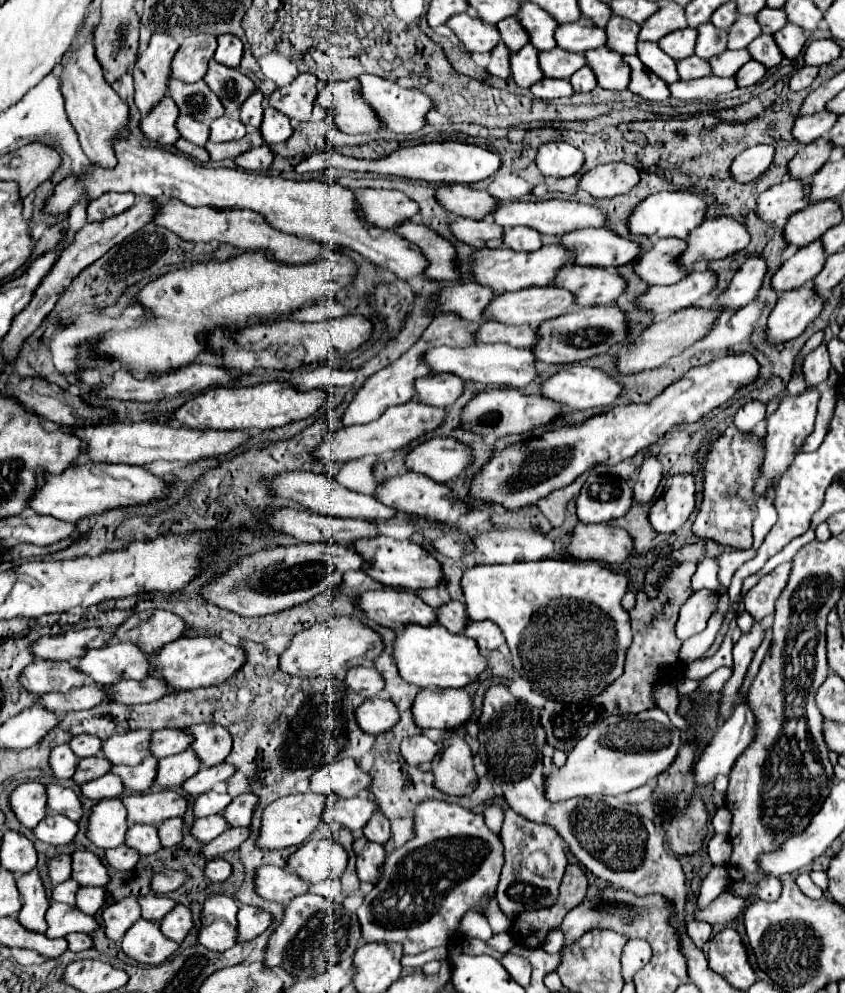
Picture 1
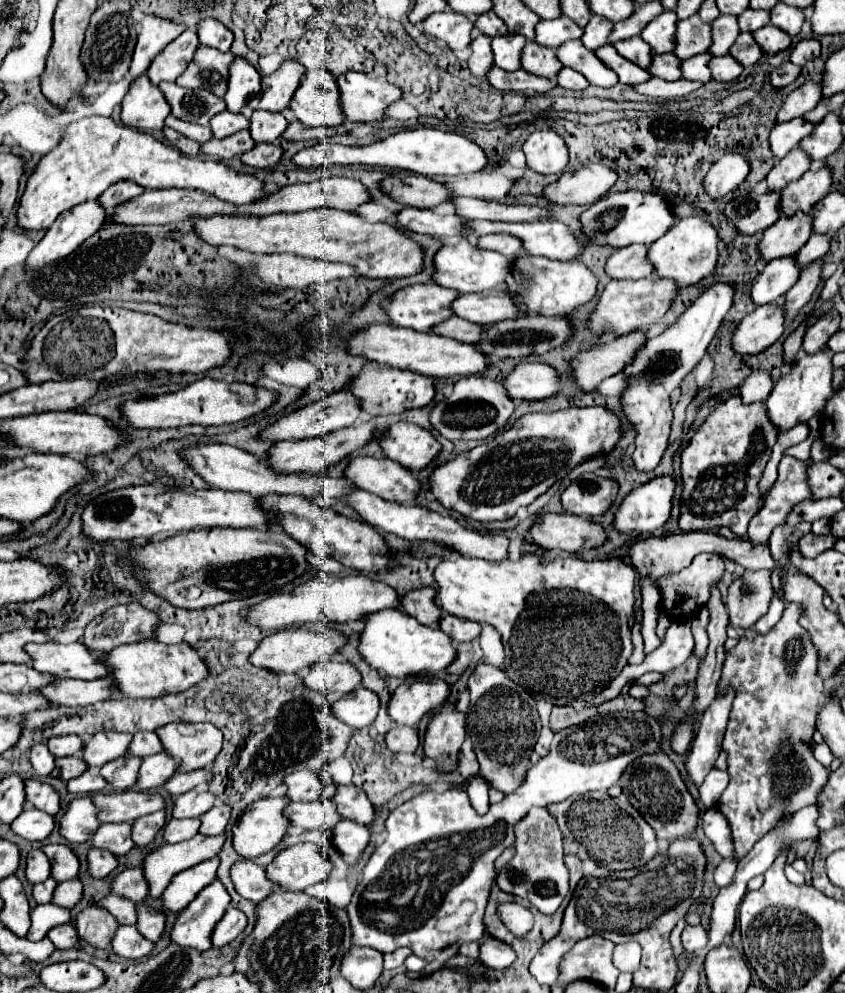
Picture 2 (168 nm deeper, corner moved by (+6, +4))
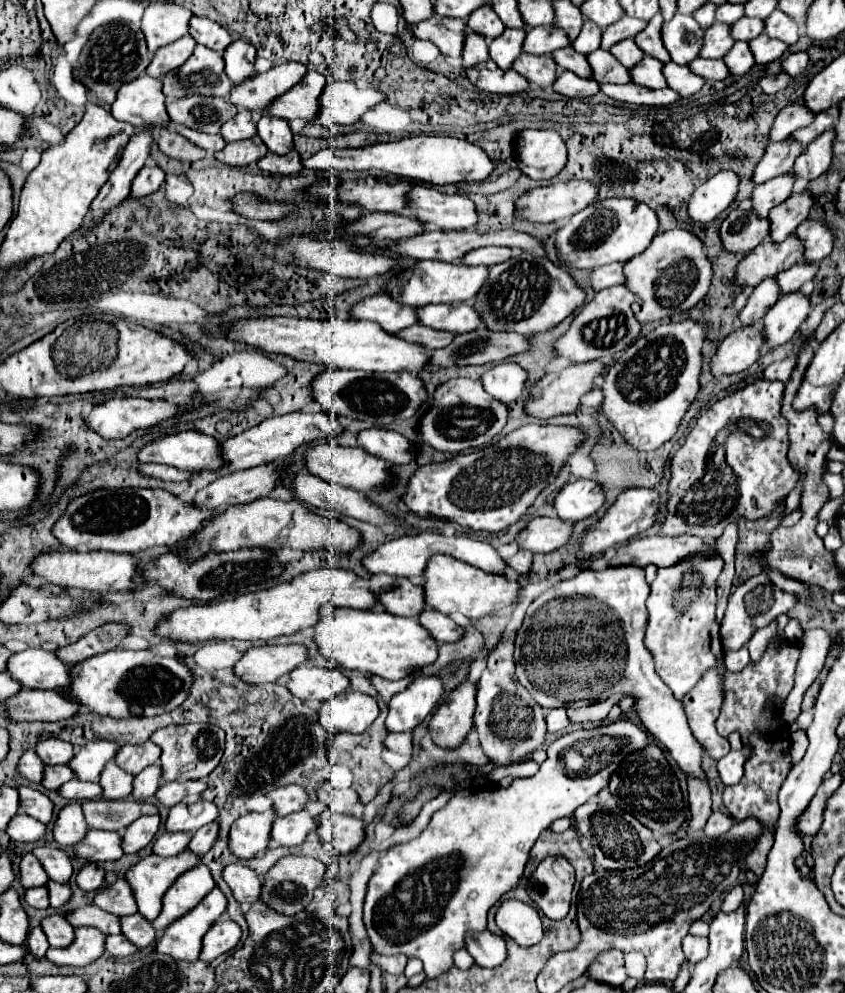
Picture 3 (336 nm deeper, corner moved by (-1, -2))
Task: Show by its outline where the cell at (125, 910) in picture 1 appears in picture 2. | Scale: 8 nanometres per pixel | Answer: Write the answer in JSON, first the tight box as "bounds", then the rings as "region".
{"bounds":[75,905,119,949],"region":[[[91,905],[75,917],[75,927],[79,939],[87,941],[97,949],[107,949],[119,925],[115,923],[113,915],[107,915],[107,911]]]}

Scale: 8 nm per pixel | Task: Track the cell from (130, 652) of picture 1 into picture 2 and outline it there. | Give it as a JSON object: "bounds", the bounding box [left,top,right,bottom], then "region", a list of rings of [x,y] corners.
{"bounds":[25,643,103,679],"region":[[[31,643],[25,647],[31,657],[31,667],[39,673],[49,673],[53,677],[65,679],[99,679],[103,677],[103,667],[95,653],[89,653],[83,643]]]}

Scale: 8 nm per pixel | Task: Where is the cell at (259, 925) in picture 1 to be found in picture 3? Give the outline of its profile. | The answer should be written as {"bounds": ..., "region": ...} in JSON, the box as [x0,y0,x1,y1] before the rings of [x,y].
{"bounds":[200,917,242,961],"region":[[[224,917],[218,919],[210,931],[204,935],[204,941],[202,941],[202,953],[200,953],[200,959],[202,961],[212,961],[228,951],[232,951],[238,941],[242,937],[242,929],[238,927],[236,921],[230,921]]]}

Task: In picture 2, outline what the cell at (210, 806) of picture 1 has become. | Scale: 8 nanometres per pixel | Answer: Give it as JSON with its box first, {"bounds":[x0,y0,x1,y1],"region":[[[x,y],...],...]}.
{"bounds":[173,791,215,819],"region":[[[189,791],[175,799],[173,805],[173,817],[185,819],[185,817],[201,817],[215,805],[215,795],[209,791]]]}

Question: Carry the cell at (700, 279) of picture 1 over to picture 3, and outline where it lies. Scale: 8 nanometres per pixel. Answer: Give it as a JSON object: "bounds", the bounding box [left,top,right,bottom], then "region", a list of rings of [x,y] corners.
{"bounds":[556,285,642,363],"region":[[[626,285],[598,291],[596,297],[578,311],[568,333],[556,341],[556,355],[580,363],[592,359],[612,359],[616,351],[624,351],[626,347],[630,347],[642,333],[642,323],[634,317],[634,311],[630,307],[632,303],[634,293],[630,293]]]}

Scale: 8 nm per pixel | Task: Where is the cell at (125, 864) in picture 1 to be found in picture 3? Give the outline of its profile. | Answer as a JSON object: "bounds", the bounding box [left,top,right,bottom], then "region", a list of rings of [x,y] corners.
{"bounds":[76,863,106,891],"region":[[[88,863],[88,865],[84,865],[82,871],[78,873],[76,883],[78,883],[78,887],[84,889],[84,891],[98,891],[98,889],[102,887],[102,883],[104,883],[104,875],[106,875],[106,871],[104,871],[100,865]]]}

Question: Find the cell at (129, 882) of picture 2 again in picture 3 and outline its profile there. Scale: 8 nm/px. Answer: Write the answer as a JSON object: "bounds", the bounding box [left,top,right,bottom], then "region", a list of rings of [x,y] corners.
{"bounds":[94,879,138,915],"region":[[[118,879],[106,889],[100,889],[94,897],[94,905],[98,905],[104,911],[110,911],[114,915],[132,915],[138,913],[138,905],[134,901],[134,891],[130,889],[130,883],[126,879]]]}

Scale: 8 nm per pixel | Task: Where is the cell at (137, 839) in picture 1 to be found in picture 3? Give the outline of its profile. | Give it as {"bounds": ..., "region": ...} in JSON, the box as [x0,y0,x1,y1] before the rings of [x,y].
{"bounds":[74,829,124,863],"region":[[[90,829],[86,833],[86,837],[78,845],[74,845],[74,853],[76,853],[76,857],[86,859],[90,863],[116,861],[124,855],[122,853],[122,835]]]}

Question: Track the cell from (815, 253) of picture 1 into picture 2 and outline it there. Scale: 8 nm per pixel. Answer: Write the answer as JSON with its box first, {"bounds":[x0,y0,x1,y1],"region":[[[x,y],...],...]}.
{"bounds":[751,257,799,305],"region":[[[795,257],[787,259],[775,259],[765,265],[761,275],[753,281],[751,287],[751,299],[759,305],[779,305],[783,301],[785,291],[789,291],[795,285],[795,279],[799,277],[799,267],[795,267]]]}

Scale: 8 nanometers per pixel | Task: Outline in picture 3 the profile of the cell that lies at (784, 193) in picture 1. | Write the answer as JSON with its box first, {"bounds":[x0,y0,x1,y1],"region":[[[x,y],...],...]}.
{"bounds":[720,209,770,253],"region":[[[734,209],[720,227],[720,237],[726,251],[750,253],[770,233],[770,221],[754,217],[752,209]]]}

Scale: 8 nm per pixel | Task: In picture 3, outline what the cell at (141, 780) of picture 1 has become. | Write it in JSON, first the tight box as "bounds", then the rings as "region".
{"bounds":[100,761,134,799],"region":[[[110,761],[102,775],[100,775],[100,785],[102,785],[102,797],[104,799],[126,799],[132,793],[132,781],[134,775],[118,769],[118,765],[114,765],[114,761]]]}

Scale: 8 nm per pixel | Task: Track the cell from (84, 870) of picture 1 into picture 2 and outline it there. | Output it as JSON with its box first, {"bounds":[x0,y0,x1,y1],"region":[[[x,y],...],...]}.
{"bounds":[41,845,79,881],"region":[[[45,845],[41,851],[47,855],[51,863],[51,877],[57,881],[69,881],[77,877],[79,861],[75,853],[67,845]]]}

